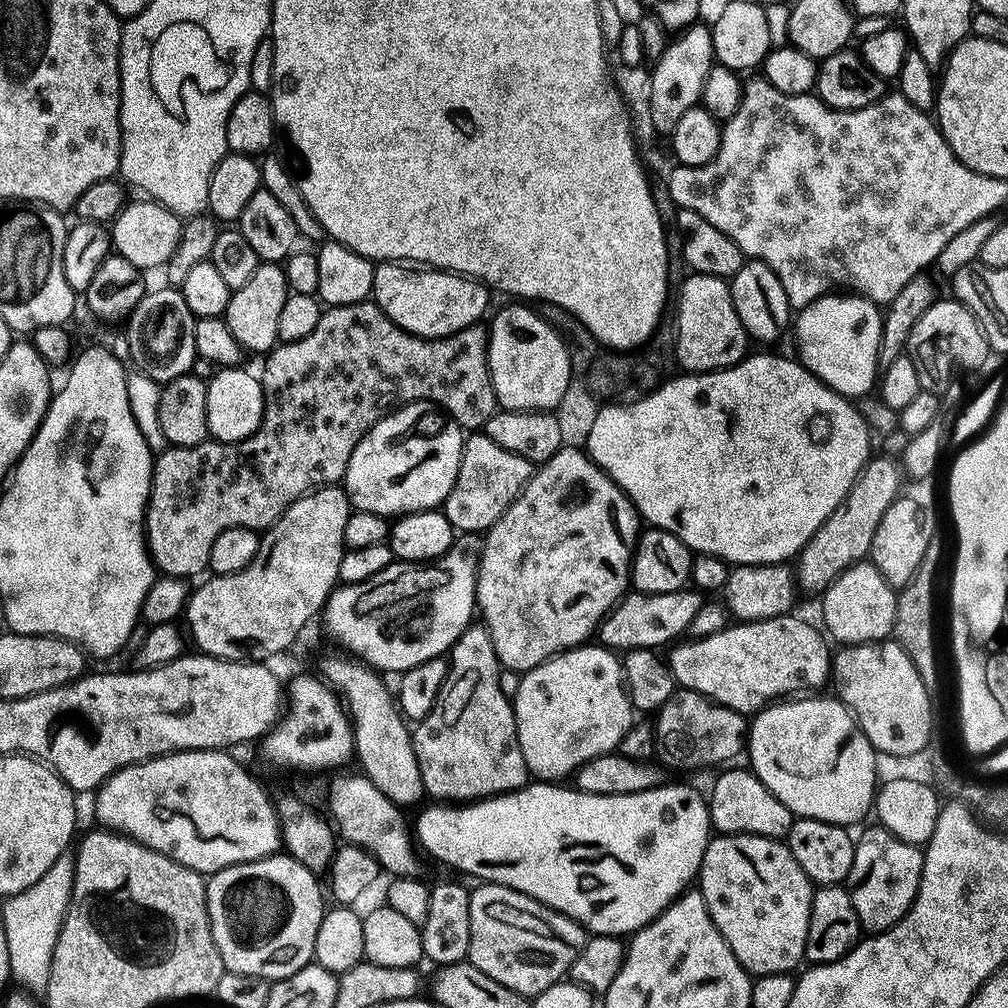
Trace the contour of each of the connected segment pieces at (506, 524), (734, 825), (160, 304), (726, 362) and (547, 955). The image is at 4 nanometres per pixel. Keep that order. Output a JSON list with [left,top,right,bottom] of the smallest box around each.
[[476,446,642,674],[708,770,794,840],[128,286,198,386],[675,275,750,374],[468,883,586,998]]

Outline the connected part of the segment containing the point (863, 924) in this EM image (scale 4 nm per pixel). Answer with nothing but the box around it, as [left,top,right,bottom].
[846,824,924,934]

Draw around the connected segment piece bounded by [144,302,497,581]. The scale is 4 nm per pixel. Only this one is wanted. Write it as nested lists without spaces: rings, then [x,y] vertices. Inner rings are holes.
[[[365,302],[356,305],[338,305],[327,309],[319,320],[314,334],[302,342],[290,345],[279,345],[265,360],[264,376],[264,420],[260,429],[249,440],[243,440],[240,444],[221,444],[219,442],[205,442],[193,448],[169,447],[169,452],[164,452],[155,457],[152,470],[152,497],[148,503],[148,517],[144,519],[144,527],[148,537],[148,550],[152,553],[152,563],[165,577],[191,581],[192,576],[203,577],[209,571],[211,551],[218,538],[227,531],[235,528],[246,528],[252,532],[263,533],[275,527],[276,523],[286,514],[295,503],[304,496],[308,496],[317,489],[331,488],[343,481],[348,473],[350,458],[354,458],[354,450],[362,442],[362,438],[378,422],[382,422],[397,406],[414,404],[417,402],[431,402],[447,412],[452,419],[460,425],[472,424],[477,420],[480,426],[488,423],[489,416],[497,407],[496,392],[492,388],[492,381],[488,375],[488,337],[480,326],[470,327],[464,332],[441,340],[425,340],[412,336],[404,329],[384,315],[383,310],[375,302]]]

